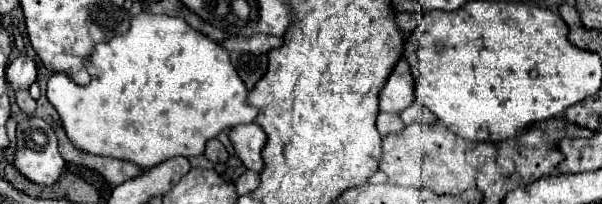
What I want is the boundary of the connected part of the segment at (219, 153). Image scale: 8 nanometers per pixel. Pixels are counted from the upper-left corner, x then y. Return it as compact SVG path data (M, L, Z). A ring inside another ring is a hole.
M217 138L209 140L209 144L207 144L207 148L205 148L205 156L207 156L207 160L211 160L213 164L217 164L217 162L225 164L225 162L227 162L227 158L229 158L229 154L227 154L225 146L223 146Z

